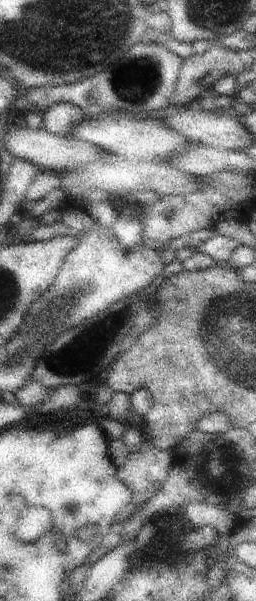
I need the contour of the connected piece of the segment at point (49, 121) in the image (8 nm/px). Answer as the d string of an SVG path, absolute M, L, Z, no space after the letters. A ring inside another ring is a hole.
M55 104L49 110L45 110L41 116L43 116L45 130L65 140L69 140L75 126L79 126L85 120L83 112L73 104Z

